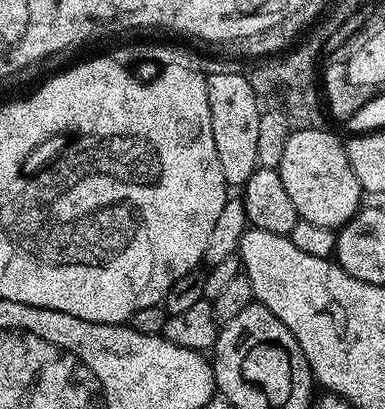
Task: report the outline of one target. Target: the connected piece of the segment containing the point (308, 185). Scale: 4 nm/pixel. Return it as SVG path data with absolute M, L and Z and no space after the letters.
M327 127L289 131L278 171L299 219L339 230L360 211L362 189L358 178L354 178L354 170L350 170L345 141L328 131Z

